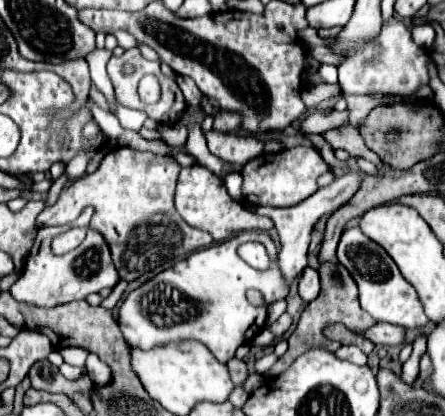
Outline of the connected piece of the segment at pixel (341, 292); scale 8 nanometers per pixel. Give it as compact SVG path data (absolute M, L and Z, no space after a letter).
M322 265L320 267L320 283L322 283L320 295L306 305L306 309L304 309L294 333L288 337L288 351L272 365L270 371L266 371L264 377L280 375L282 371L286 371L292 365L292 361L298 355L306 353L312 347L324 347L328 351L340 349L340 343L330 341L330 339L326 339L322 335L322 329L326 325L330 325L330 323L354 323L354 331L362 331L362 329L368 329L370 325L374 325L374 319L366 311L362 311L362 307L358 303L358 287L356 287L354 279L346 273L346 269L342 265Z

